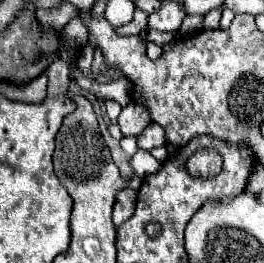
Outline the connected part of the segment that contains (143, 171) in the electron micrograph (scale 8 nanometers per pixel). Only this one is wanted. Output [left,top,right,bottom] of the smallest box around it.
[131,150,163,178]

